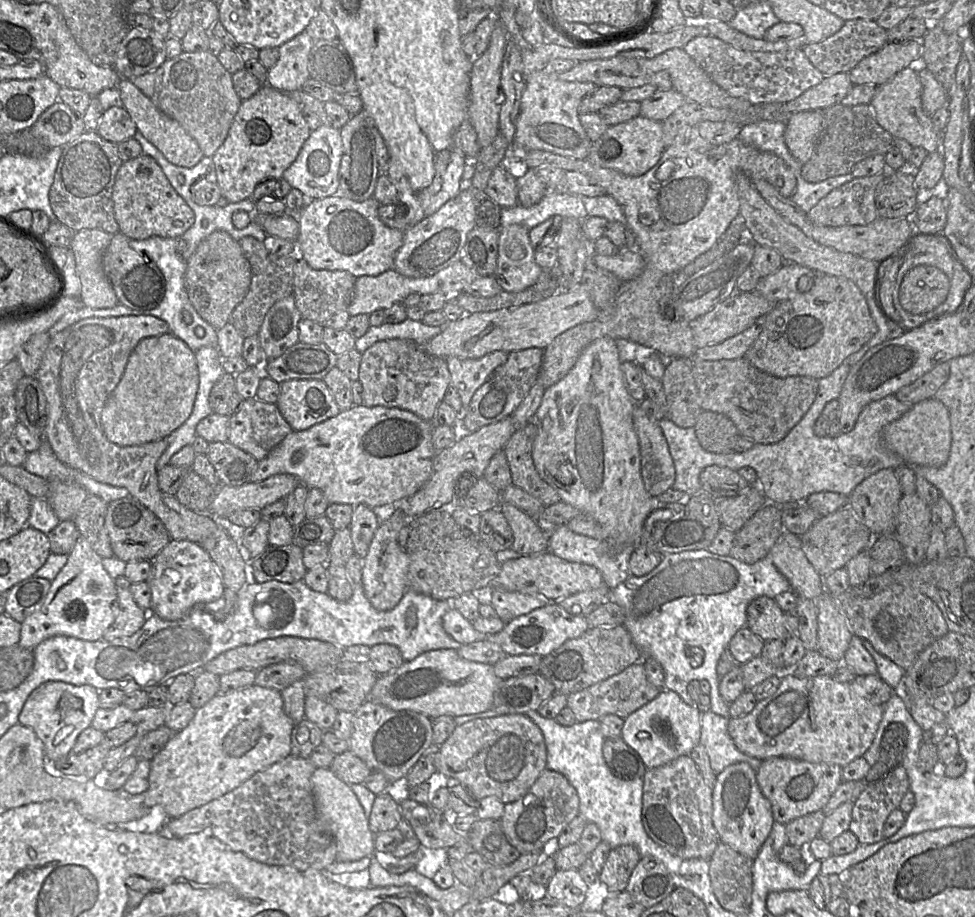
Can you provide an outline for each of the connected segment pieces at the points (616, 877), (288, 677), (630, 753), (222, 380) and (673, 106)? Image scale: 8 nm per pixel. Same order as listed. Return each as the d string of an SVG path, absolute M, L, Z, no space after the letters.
M623 845L613 848L599 874L599 880L606 884L610 893L624 891L640 859L638 850L633 846Z
M279 662L257 671L254 684L281 691L305 675L306 671L298 663Z
M622 736L605 739L603 756L611 773L621 780L643 778L648 770L641 756L623 740Z
M223 373L210 391L209 405L213 413L230 417L242 401L236 389L235 375Z
M674 89L657 90L640 102L640 116L662 122L686 101L686 98Z

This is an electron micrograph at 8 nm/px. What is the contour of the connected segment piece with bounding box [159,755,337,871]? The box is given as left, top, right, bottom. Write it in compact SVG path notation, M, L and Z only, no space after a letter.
M289 755L288 757L266 768L265 770L255 773L251 778L249 778L247 781L245 781L243 784L241 784L231 792L228 792L227 794L203 806L190 810L180 817L170 818L159 833L166 838L184 837L190 834L197 833L210 834L222 843L228 845L233 851L242 852L249 858L267 865L293 867L300 871L321 871L323 869L326 869L328 865L336 861L337 848L333 837L320 827L320 823L317 818L315 798L311 784L311 776L315 769L316 767L308 758L301 758Z

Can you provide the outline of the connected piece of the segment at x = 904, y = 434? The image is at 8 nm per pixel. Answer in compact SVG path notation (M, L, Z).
M934 398L913 404L900 418L886 425L881 434L885 447L899 455L906 463L919 466L941 467L950 452L951 431L947 408Z

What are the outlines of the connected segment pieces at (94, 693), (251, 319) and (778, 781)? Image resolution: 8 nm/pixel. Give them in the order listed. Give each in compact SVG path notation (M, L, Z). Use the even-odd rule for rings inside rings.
M49 681L42 684L28 697L18 722L31 728L43 742L46 756L51 761L57 761L71 753L78 736L91 726L99 708L99 690L92 685Z
M247 236L239 240L239 244L250 263L252 279L248 293L232 312L229 323L244 337L258 334L269 309L279 300L292 295L294 266L298 254L278 256L270 253L263 242Z
M770 757L762 760L756 779L762 794L771 804L774 821L786 825L796 818L822 810L843 782L841 774L842 767L836 764Z

